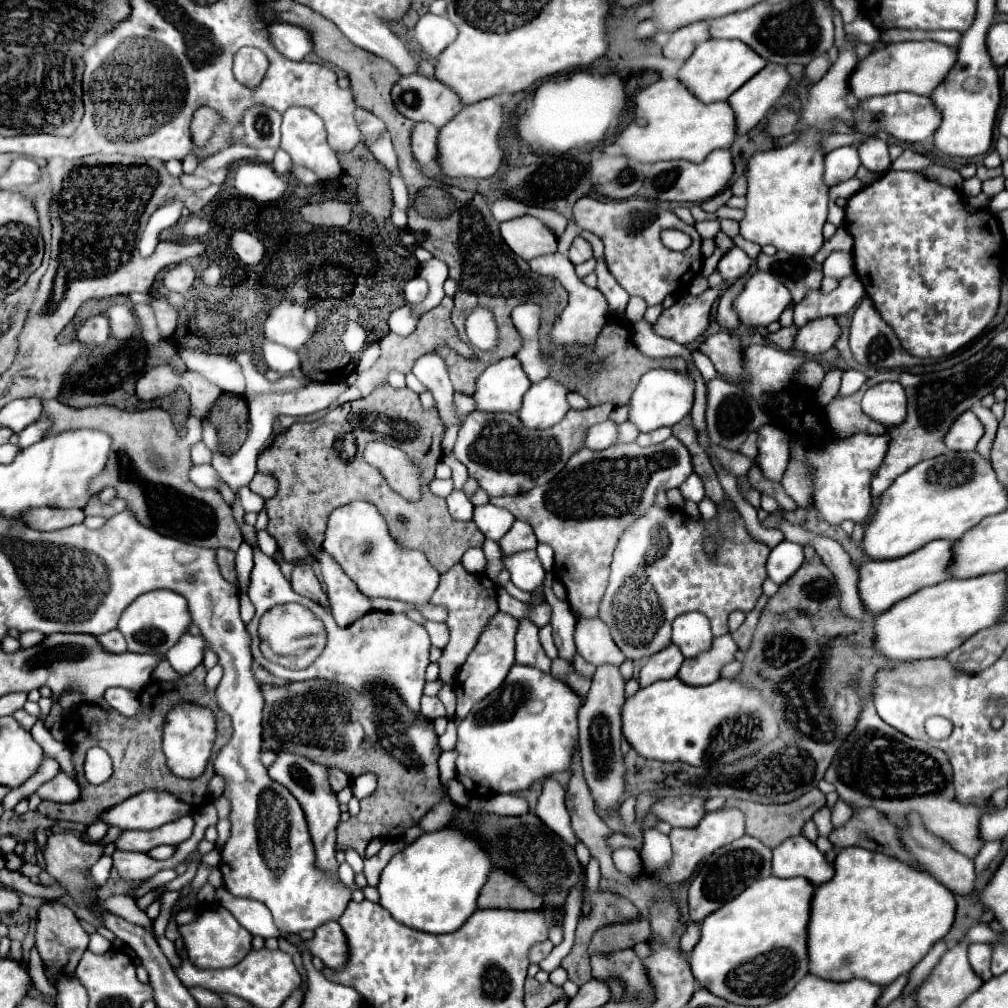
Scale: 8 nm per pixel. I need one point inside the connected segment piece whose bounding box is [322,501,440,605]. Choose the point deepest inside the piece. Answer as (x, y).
(357, 537)

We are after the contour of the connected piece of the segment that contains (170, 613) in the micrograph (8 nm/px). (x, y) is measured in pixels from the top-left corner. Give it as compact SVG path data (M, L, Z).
M150 591L134 599L124 613L120 615L118 629L128 641L128 651L134 653L160 653L166 651L186 633L190 625L190 613L186 607L186 599L174 591Z

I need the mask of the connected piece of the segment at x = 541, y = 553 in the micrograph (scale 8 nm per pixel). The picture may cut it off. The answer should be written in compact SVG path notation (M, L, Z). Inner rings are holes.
M538 543L536 548L537 555L546 572L550 572L554 566L554 552L550 546L543 543Z

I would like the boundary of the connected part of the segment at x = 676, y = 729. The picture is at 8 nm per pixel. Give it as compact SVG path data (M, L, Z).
M674 677L656 681L626 697L622 705L622 735L646 759L722 765L760 751L778 735L778 721L772 705L758 691L734 679L718 679L712 685L692 687Z

